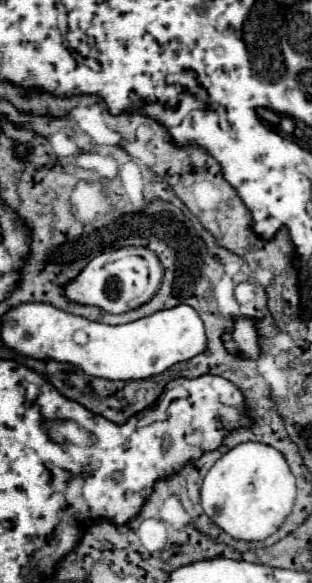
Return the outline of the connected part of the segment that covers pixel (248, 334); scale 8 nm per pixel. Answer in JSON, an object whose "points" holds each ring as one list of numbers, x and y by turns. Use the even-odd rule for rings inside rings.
{"points":[[246,316,234,318,232,330,222,334,222,344,224,344,226,352,256,360,260,356,256,322,258,322,258,318,246,318]]}

